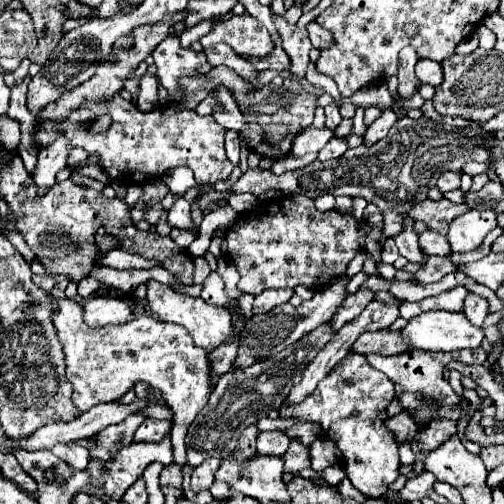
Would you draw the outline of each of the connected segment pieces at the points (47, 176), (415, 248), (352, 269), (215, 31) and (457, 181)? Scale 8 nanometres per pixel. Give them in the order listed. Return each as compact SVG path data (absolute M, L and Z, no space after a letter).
M65 135L57 137L57 141L49 147L45 147L39 155L37 155L37 165L35 171L31 173L33 183L37 185L37 193L47 193L47 189L51 189L51 185L55 183L55 175L65 169L65 159L69 155L69 145Z
M413 219L405 221L405 231L395 237L395 243L397 243L397 249L399 249L401 257L405 257L409 263L421 265L423 255L421 255L419 245L417 245L417 233L413 231L413 223L415 223Z
M361 250L349 263L347 270L343 276L346 276L349 280L352 279L356 274L362 271L364 260L364 251Z
M243 13L241 17L235 15L229 21L219 21L205 37L201 37L205 47L221 41L227 43L237 55L251 57L265 57L275 47L269 31L249 13Z
M445 171L439 177L439 191L451 191L451 189L459 189L461 187L461 173L459 171Z

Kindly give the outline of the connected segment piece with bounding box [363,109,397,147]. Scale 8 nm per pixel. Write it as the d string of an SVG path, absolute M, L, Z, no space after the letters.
M385 109L383 111L383 115L367 129L367 133L365 133L365 145L369 147L369 145L375 145L379 139L383 139L383 137L387 137L387 133L389 133L389 129L393 127L393 123L397 121L397 115L395 115L395 111L393 109Z

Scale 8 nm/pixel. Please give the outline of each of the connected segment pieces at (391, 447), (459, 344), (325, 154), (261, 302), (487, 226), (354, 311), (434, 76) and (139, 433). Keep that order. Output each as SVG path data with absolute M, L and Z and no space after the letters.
M351 353L333 369L333 373L329 373L329 377L325 377L325 381L319 381L317 389L303 403L283 407L281 417L319 423L327 439L341 451L341 461L351 483L367 497L381 497L399 477L397 441L383 425L385 419L389 419L387 407L393 401L393 393L393 383L385 373L367 365L363 355Z
M429 311L409 321L403 337L411 339L413 349L461 351L481 347L485 333L481 327L471 325L461 311Z
M333 137L333 139L319 151L319 159L321 159L321 161L337 159L337 157L341 157L345 151L347 151L347 143L345 143L345 139Z
M267 289L265 293L255 295L253 301L253 313L267 313L269 309L287 303L293 297L291 289Z
M471 209L451 221L447 239L453 251L473 251L483 243L485 235L493 227L497 227L493 211Z
M359 289L355 295L349 295L343 305L337 307L337 313L329 321L333 325L333 331L339 331L345 323L355 319L367 307L369 301L373 301L373 293L369 289Z
M421 59L421 61L417 63L415 71L417 71L417 79L419 79L421 83L429 83L429 85L437 87L437 85L441 85L441 81L443 81L441 65L439 65L439 63L435 63L435 61Z
M145 419L137 427L137 431L133 435L133 443L139 443L139 441L161 441L169 431L171 431L171 421Z

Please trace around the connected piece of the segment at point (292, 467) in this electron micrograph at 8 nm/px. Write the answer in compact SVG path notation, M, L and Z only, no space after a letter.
M291 441L289 449L281 455L285 461L285 471L287 473L297 473L305 467L309 467L309 449L303 447L299 441Z

